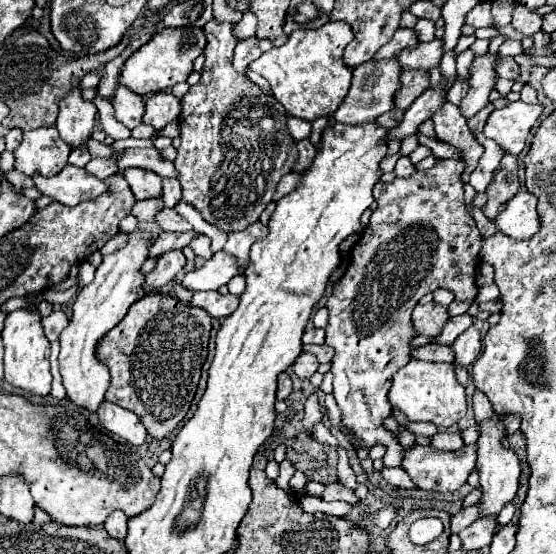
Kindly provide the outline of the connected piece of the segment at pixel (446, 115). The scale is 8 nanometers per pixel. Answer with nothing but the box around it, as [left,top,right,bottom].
[433,102,483,184]

